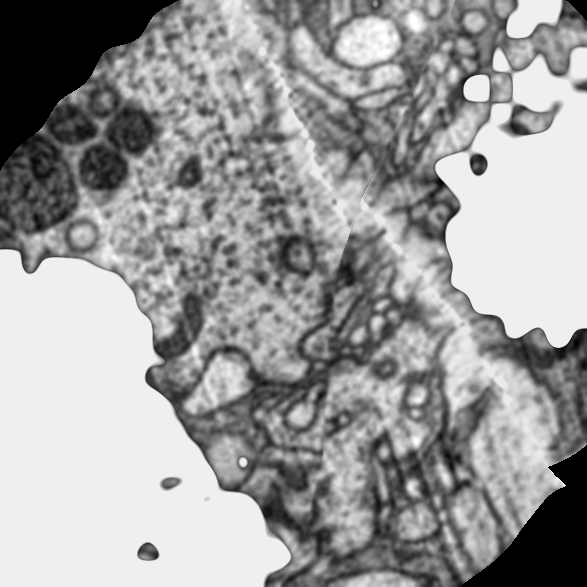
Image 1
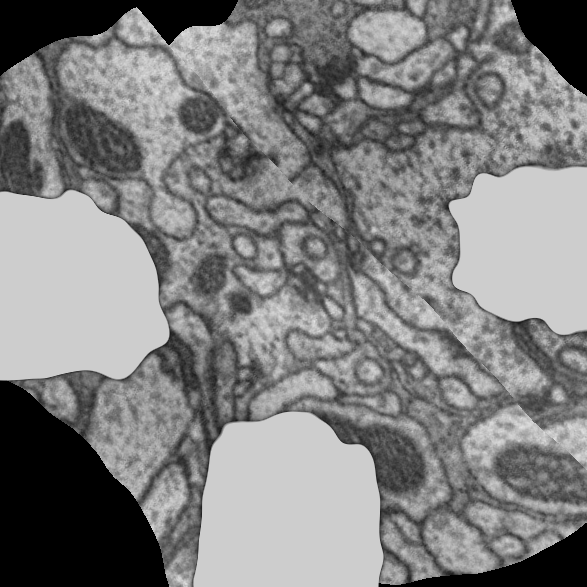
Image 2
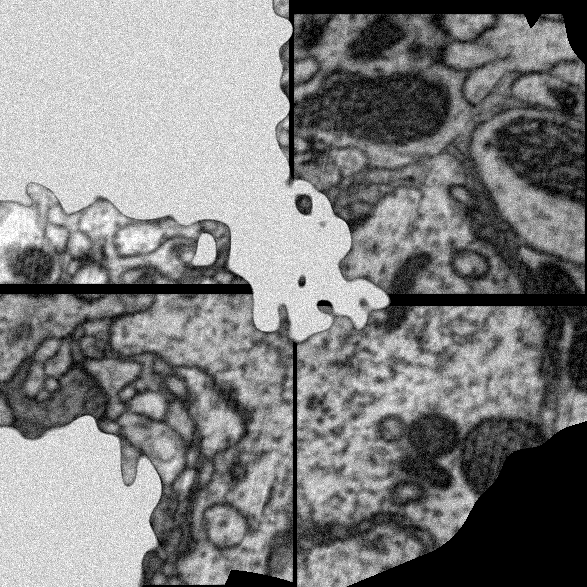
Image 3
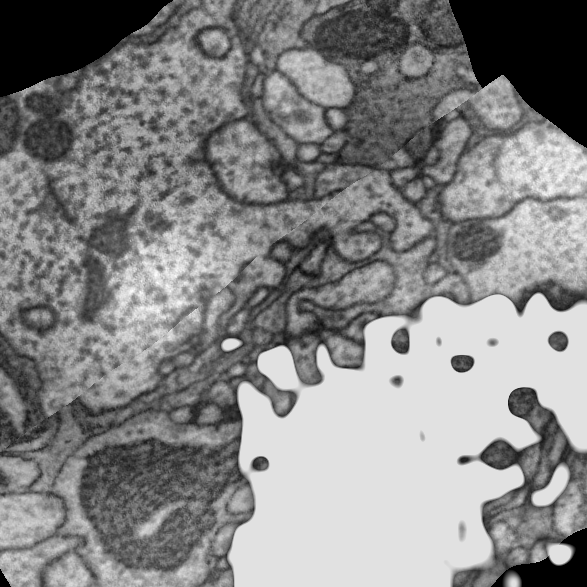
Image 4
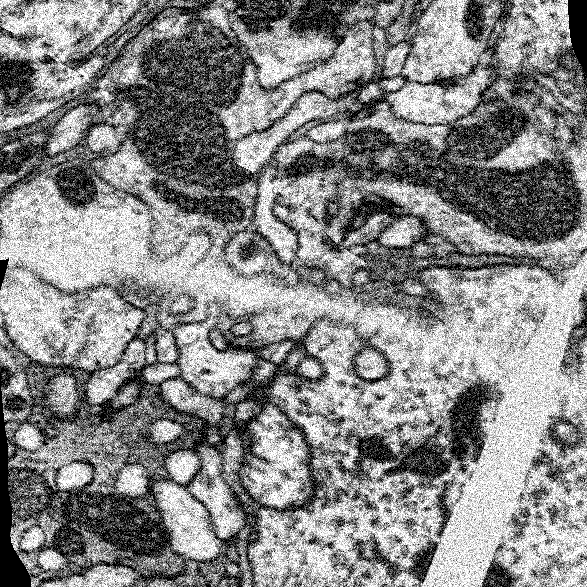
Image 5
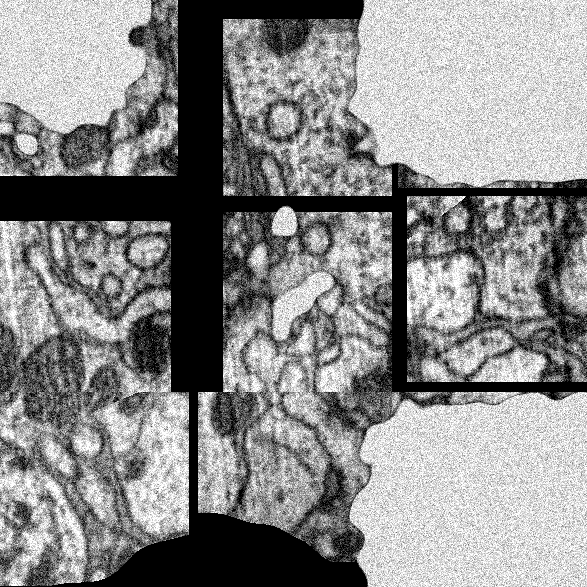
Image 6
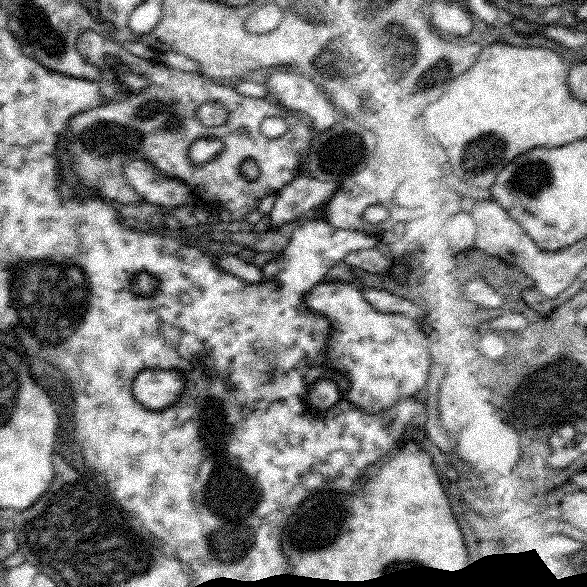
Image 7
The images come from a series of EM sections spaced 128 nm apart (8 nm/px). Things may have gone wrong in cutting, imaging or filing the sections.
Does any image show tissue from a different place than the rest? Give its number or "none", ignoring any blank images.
none

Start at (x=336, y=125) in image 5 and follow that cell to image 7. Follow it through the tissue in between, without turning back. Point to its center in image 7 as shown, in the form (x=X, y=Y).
(x=255, y=91)

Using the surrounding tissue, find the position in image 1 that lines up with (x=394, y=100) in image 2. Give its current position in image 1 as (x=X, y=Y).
(x=342, y=103)

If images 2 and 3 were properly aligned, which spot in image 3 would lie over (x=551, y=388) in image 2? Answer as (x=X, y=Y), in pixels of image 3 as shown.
(x=471, y=235)

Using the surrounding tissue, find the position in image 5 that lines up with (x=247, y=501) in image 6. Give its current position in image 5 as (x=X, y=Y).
(x=39, y=285)

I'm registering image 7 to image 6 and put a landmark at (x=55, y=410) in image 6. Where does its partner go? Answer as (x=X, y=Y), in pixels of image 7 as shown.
(x=411, y=43)

